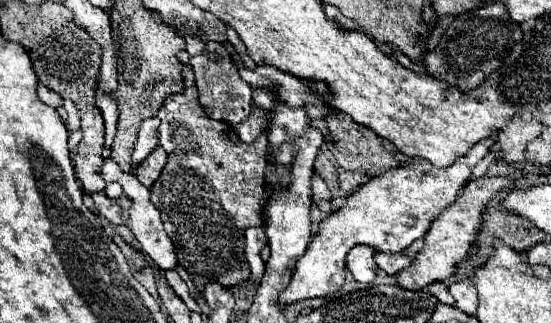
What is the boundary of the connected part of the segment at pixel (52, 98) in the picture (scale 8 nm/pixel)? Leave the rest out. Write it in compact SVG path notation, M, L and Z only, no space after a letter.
M38 84L38 98L40 98L44 104L52 106L52 108L62 106L62 98L60 98L56 92L52 92L50 88L46 88L44 84Z

